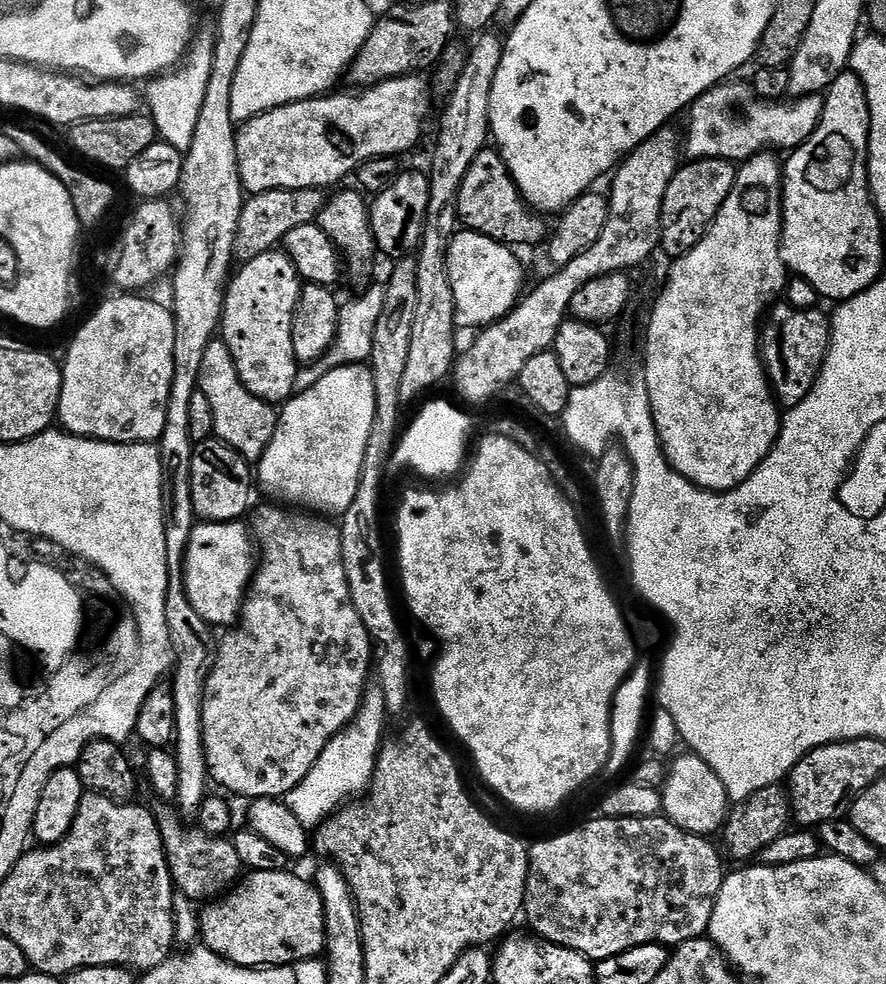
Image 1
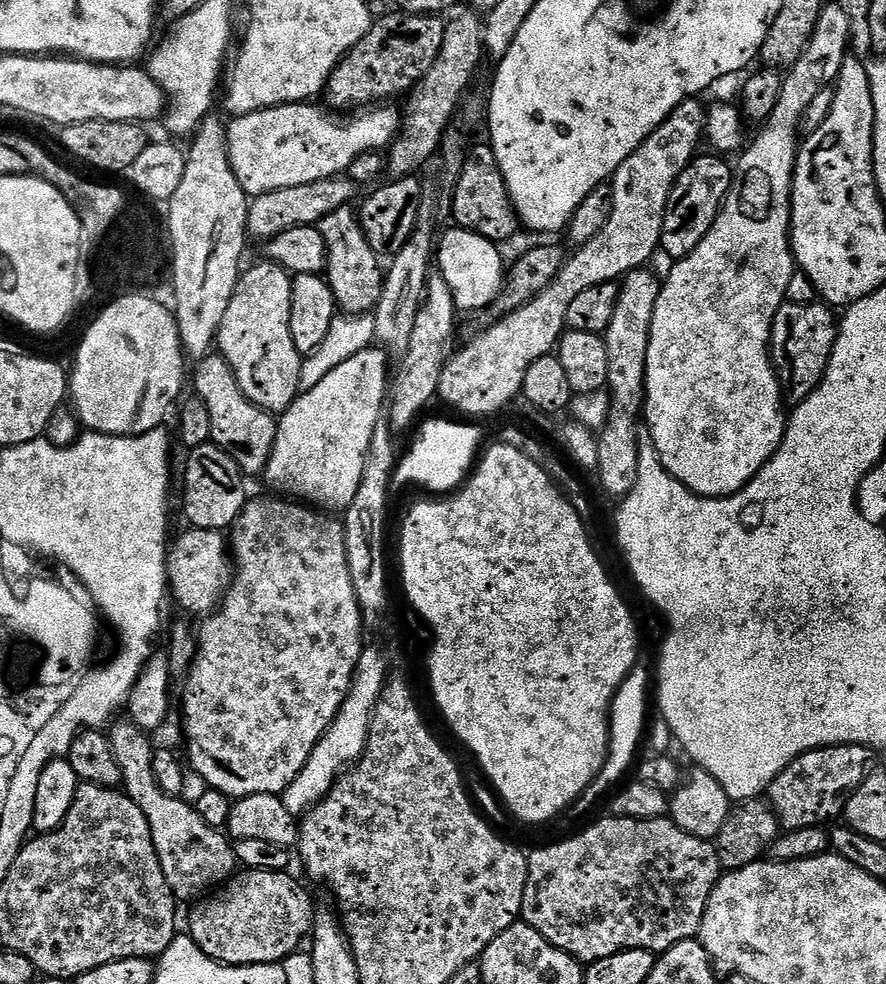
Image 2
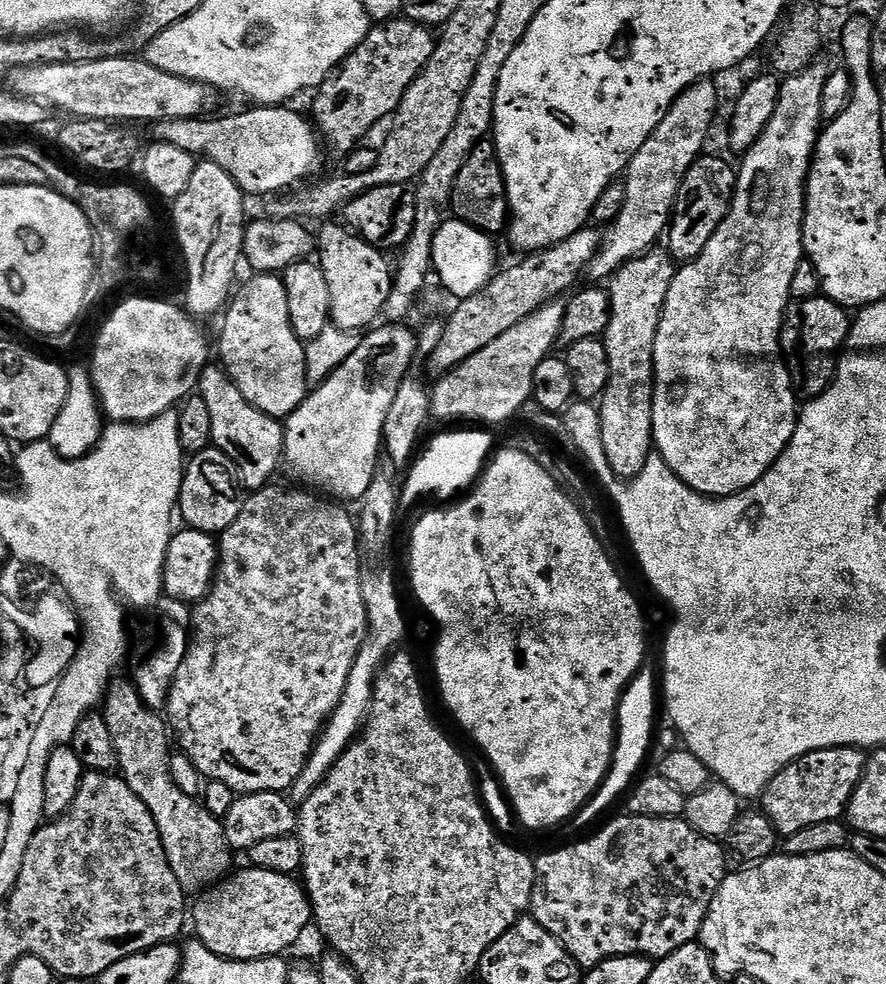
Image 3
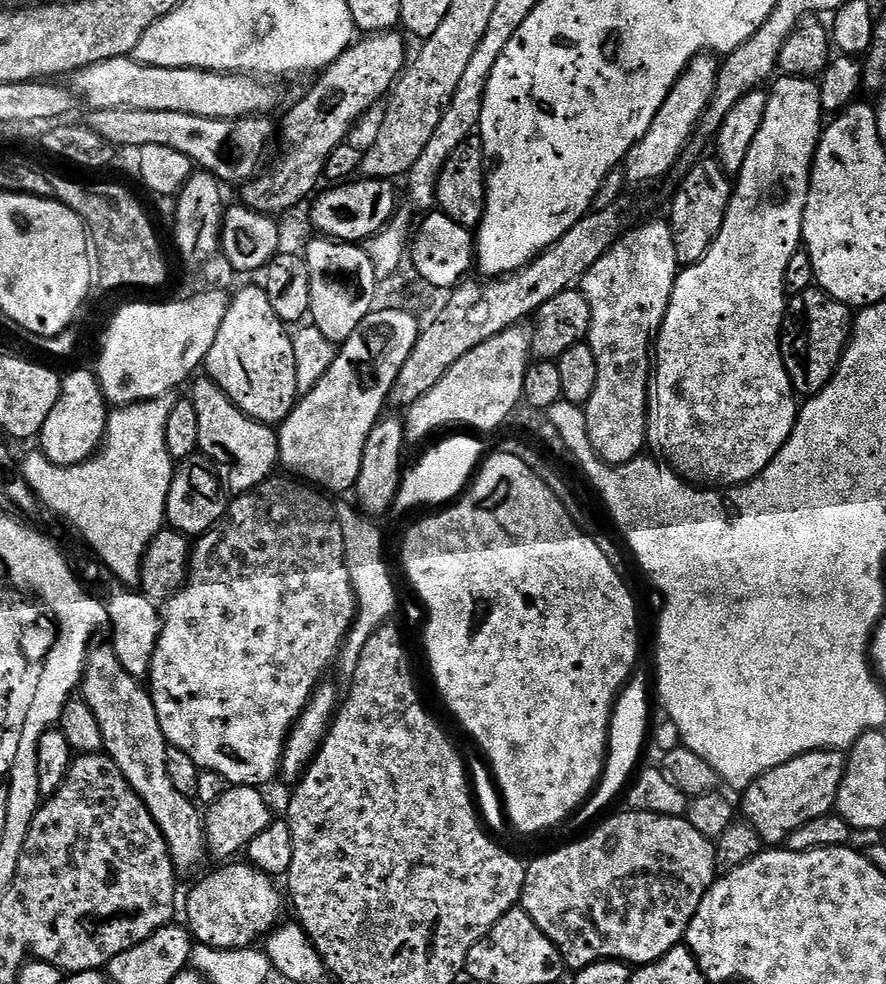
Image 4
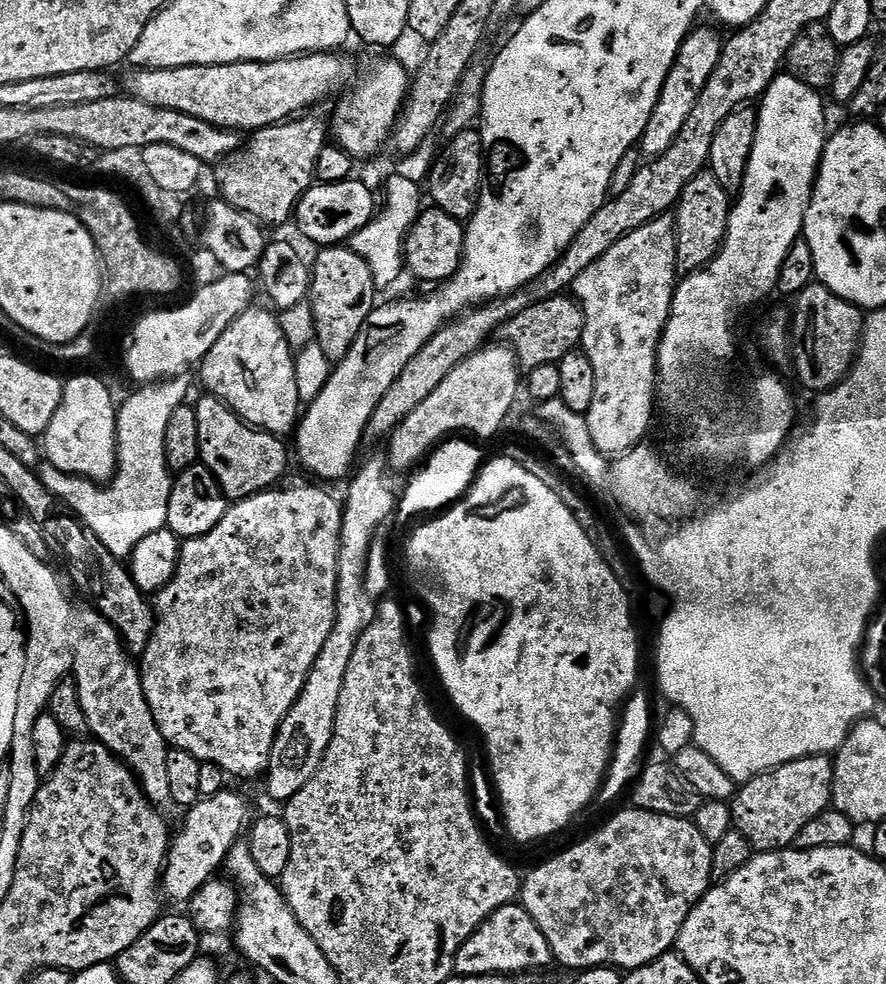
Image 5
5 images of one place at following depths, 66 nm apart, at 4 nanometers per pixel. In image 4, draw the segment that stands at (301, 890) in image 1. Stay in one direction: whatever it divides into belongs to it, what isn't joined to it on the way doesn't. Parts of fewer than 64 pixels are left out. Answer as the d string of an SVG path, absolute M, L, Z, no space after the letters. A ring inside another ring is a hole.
M236 862L204 877L186 900L186 926L203 947L222 951L249 948L277 927L281 919L282 900L273 879L255 865L232 863Z

